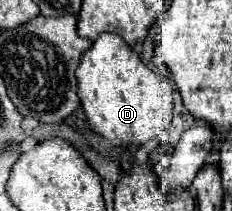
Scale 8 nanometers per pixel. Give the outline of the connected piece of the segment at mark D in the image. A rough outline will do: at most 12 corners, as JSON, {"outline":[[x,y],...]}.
{"outline":[[114,33],[80,57],[90,127],[116,147],[160,137],[172,85]]}

